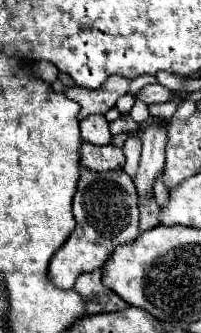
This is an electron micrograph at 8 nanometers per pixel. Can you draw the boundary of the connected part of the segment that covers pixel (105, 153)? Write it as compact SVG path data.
M92 143L80 145L80 165L94 169L94 171L106 171L106 169L122 169L124 167L124 153L122 149L114 145L96 147Z

